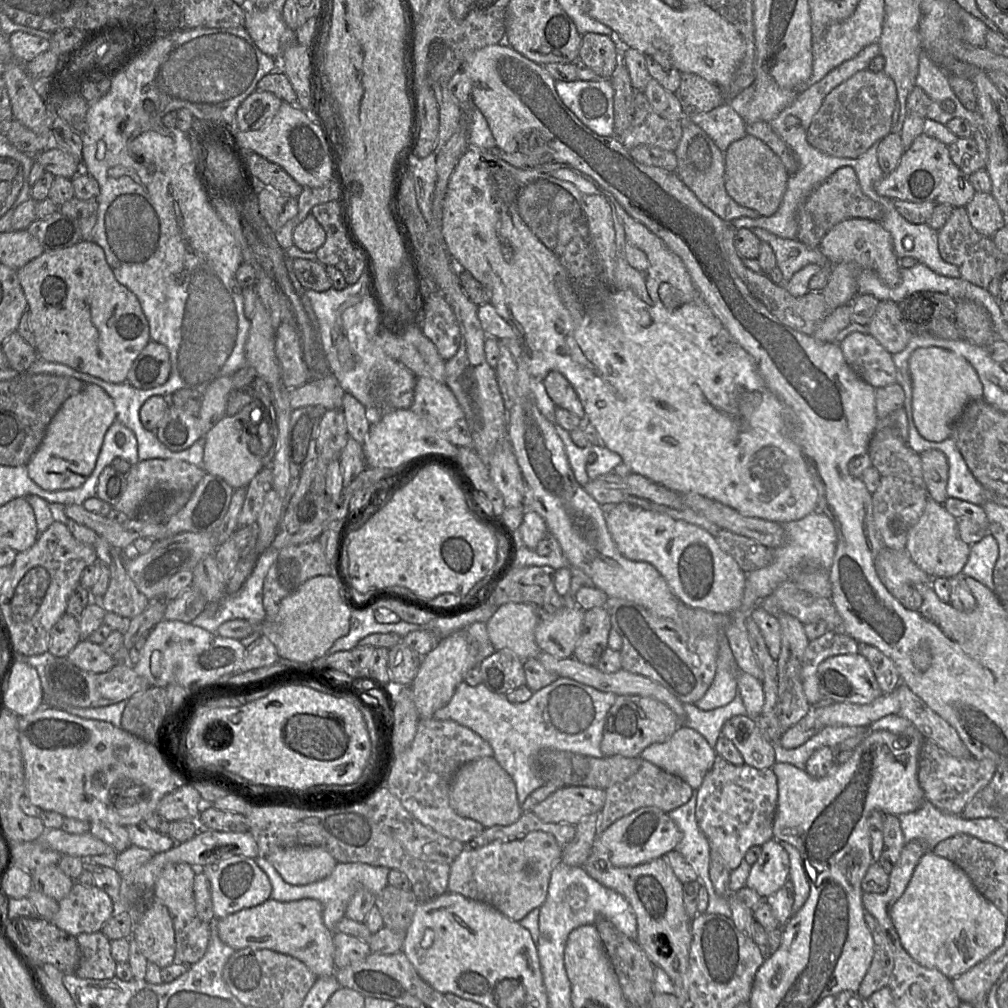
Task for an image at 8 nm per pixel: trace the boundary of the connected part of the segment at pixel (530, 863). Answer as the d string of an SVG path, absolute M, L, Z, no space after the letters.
M533 831L521 839L493 842L478 849L465 848L450 864L448 891L486 903L507 918L520 921L545 901L551 872L562 855L555 837Z

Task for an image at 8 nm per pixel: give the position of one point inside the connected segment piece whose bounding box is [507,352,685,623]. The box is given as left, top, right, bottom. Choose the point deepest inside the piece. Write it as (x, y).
(577, 521)

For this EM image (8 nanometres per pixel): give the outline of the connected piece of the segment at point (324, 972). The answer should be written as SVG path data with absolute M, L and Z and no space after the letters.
M269 898L257 906L216 919L215 926L220 940L235 951L269 949L300 960L318 978L335 975L334 934L324 925L323 906L316 899L280 902Z

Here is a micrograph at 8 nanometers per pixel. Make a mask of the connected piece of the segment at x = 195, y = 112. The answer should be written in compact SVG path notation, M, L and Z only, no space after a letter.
M245 27L236 28L192 28L173 33L157 39L144 52L138 55L123 71L111 78L109 92L99 100L90 103L85 123L85 131L81 134L83 141L82 169L93 176L99 183L100 194L97 198L98 219L93 230L92 241L98 244L105 252L105 258L113 271L116 280L132 291L138 298L142 311L149 324L150 339L165 345L169 351L171 372L167 381L157 387L150 389L138 389L129 382L110 383L89 374L79 372L69 366L59 363L47 362L37 358L27 369L27 374L50 374L56 376L68 376L77 378L87 384L101 387L113 400L116 411L116 421L128 427L137 439L138 460L147 459L174 459L182 460L203 469L203 439L196 441L189 448L182 451L171 451L163 445L154 431L147 430L140 421L139 411L144 402L152 396L170 396L179 389L202 389L204 390L211 382L223 376L233 376L237 370L245 365L245 344L250 329L250 320L244 315L243 288L236 279L236 272L244 262L241 248L235 237L231 234L226 224L217 214L213 204L210 203L201 187L198 176L194 170L192 144L189 135L178 128L168 128L163 118L171 111L186 108L195 119L205 123L225 123L231 128L237 128L236 113L240 104L257 89L257 83L265 75L279 69L279 60L263 53L255 44Z

